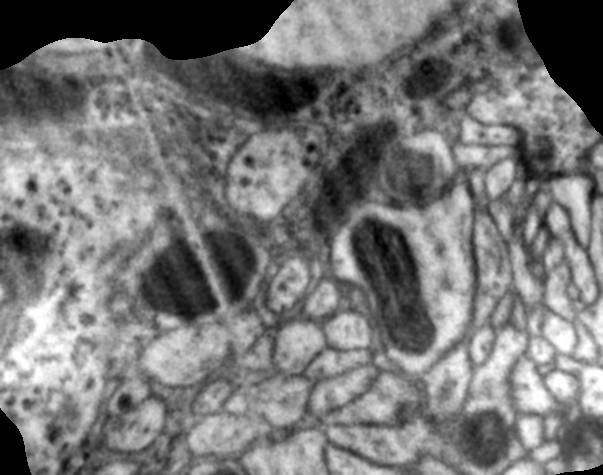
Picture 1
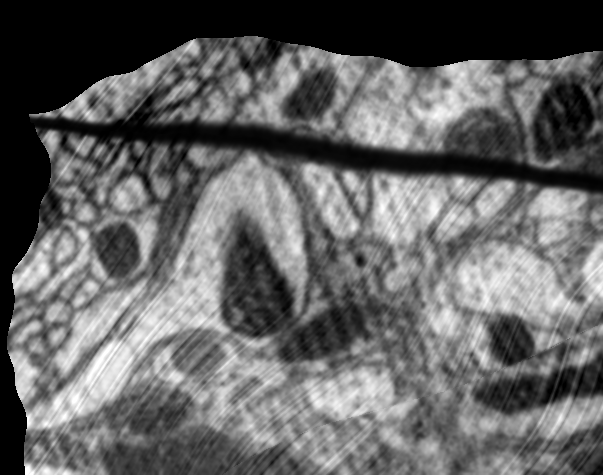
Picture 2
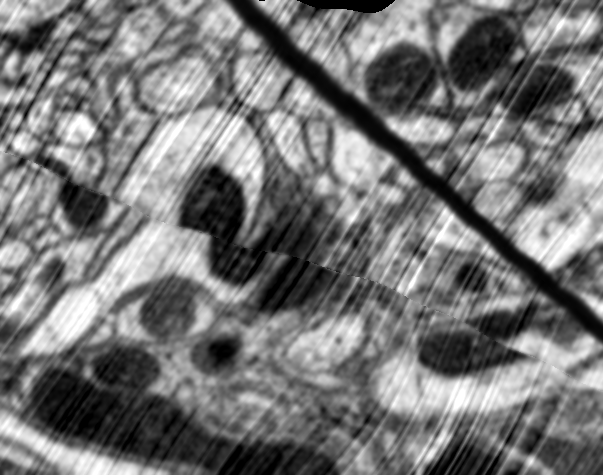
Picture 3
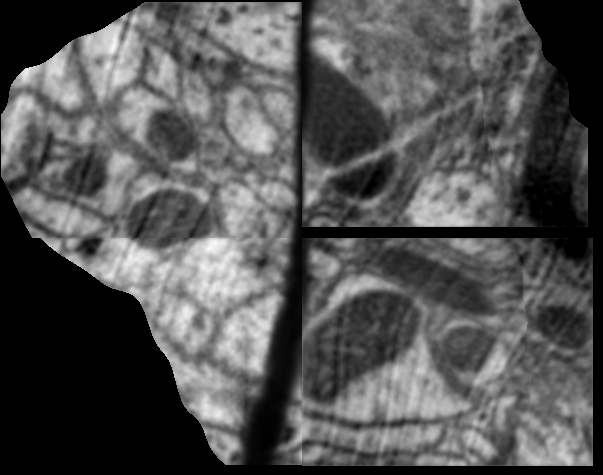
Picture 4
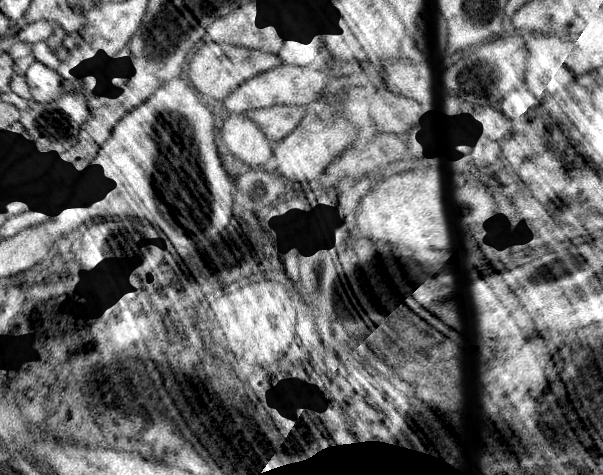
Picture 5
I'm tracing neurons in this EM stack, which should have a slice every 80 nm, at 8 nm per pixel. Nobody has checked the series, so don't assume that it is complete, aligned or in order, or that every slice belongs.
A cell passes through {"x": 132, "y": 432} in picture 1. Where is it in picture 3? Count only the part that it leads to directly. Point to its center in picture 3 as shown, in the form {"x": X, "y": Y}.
{"x": 502, "y": 162}

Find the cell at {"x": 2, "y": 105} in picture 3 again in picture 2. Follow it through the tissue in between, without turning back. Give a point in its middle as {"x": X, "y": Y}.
{"x": 67, "y": 170}

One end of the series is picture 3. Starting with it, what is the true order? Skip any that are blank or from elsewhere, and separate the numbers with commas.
3, 2, 5, 4, 1

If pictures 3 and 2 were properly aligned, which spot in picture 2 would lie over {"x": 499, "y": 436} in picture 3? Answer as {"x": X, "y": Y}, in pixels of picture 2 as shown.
{"x": 569, "y": 469}

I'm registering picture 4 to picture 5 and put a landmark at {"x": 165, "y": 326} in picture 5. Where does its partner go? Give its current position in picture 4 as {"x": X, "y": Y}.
{"x": 525, "y": 249}

